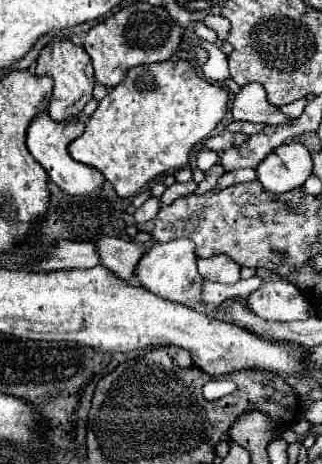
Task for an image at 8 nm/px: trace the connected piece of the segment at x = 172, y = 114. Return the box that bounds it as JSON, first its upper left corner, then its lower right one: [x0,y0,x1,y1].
[69,59,227,197]

